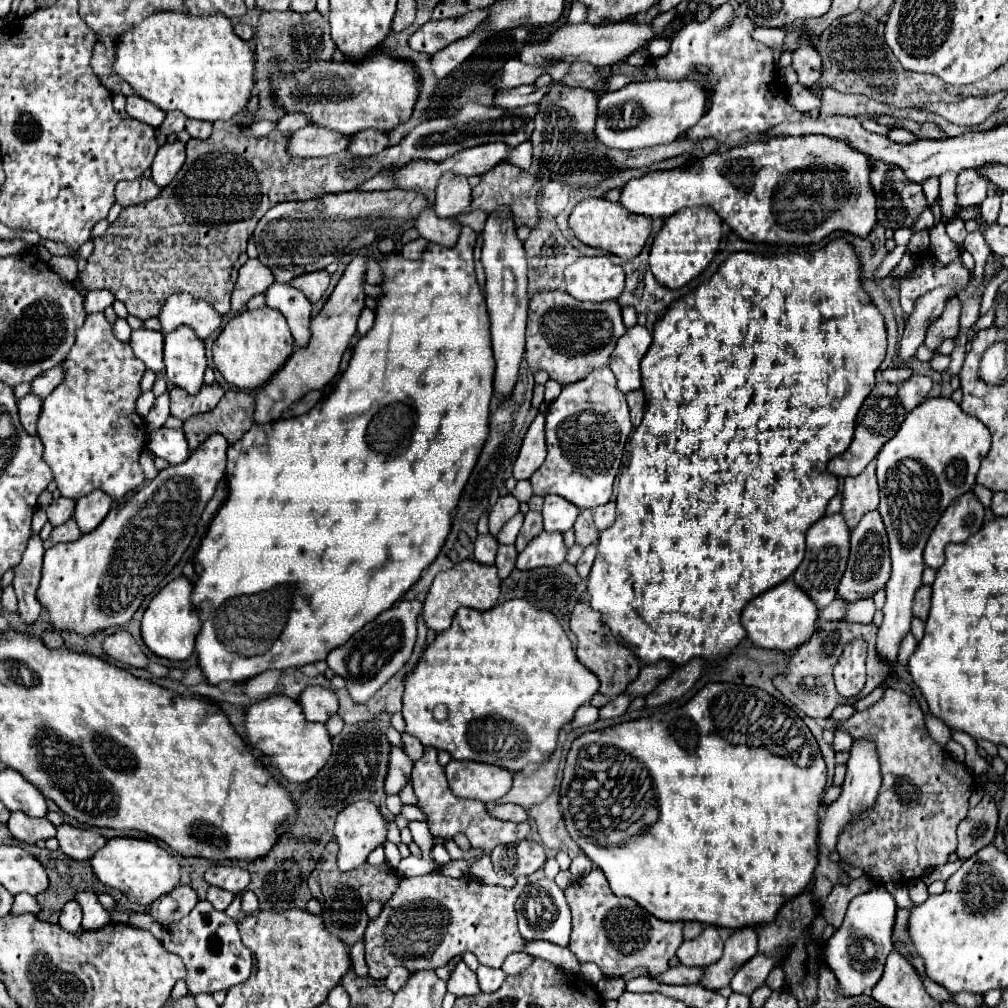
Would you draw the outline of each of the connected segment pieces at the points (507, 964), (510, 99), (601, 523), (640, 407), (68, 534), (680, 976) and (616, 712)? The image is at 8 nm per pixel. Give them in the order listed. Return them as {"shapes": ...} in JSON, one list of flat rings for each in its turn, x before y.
{"shapes":[[[513,952,513,954,509,954,505,958,501,970,505,974,517,974,517,972,521,972,521,970,525,970,529,966,529,960,533,960,529,954,525,954,525,952]],[[551,80,543,88,537,88,537,86,529,84,529,86,519,86,519,88,511,88,511,90,499,90,497,96,495,96,495,106,499,106,499,108,515,108,515,106,525,106,525,104,537,102,551,90,553,84,557,84,557,82]],[[609,502,609,504,597,506,597,508,593,510,593,520,595,520,597,530,609,528,609,526,615,522,615,504]],[[635,390,627,394,627,404,631,410,631,422,633,426,639,426,643,420,643,412,645,412,645,396,643,390]],[[67,520,67,522,63,522,61,526,55,526,55,528,53,528,51,536,43,542,43,546,45,546,45,548,51,548,51,546,55,546,55,544,59,544,59,542,75,542,79,536,81,536,81,532,79,532,75,520]],[[677,966,677,968,669,968,657,976,651,976,651,980,661,982,661,984,699,984,701,976,703,976,703,968]],[[623,694,623,696,617,696,615,700,611,700,607,706,603,706,601,710,599,710,599,720,609,720,609,718,617,718,617,716,621,716,625,710,627,710,627,706,631,704,631,696,627,696,627,694]]]}

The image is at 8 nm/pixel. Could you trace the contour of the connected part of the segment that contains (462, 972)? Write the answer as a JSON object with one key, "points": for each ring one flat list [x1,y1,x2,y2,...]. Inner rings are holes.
{"points":[[459,960,457,968,455,968,453,976,451,976,451,980,447,982,447,988,455,996,473,996,473,994,481,992,479,984,477,984,475,972,471,972,463,960]]}

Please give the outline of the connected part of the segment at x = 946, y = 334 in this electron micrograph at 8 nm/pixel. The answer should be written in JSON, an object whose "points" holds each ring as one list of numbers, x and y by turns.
{"points":[[953,298,949,302,949,306,945,306,945,312,941,318,937,318,929,330,927,330,927,336,925,336,925,346,929,350,937,350,941,346,943,340,947,338,955,338,961,330,961,324,959,324,959,314,961,314,961,302,957,298]]}

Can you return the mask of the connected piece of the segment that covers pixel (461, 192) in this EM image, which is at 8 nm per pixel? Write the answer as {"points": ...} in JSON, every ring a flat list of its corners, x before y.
{"points":[[445,172,437,184,435,194,435,214,441,218,451,218,467,212,471,204,471,186,467,176]]}

